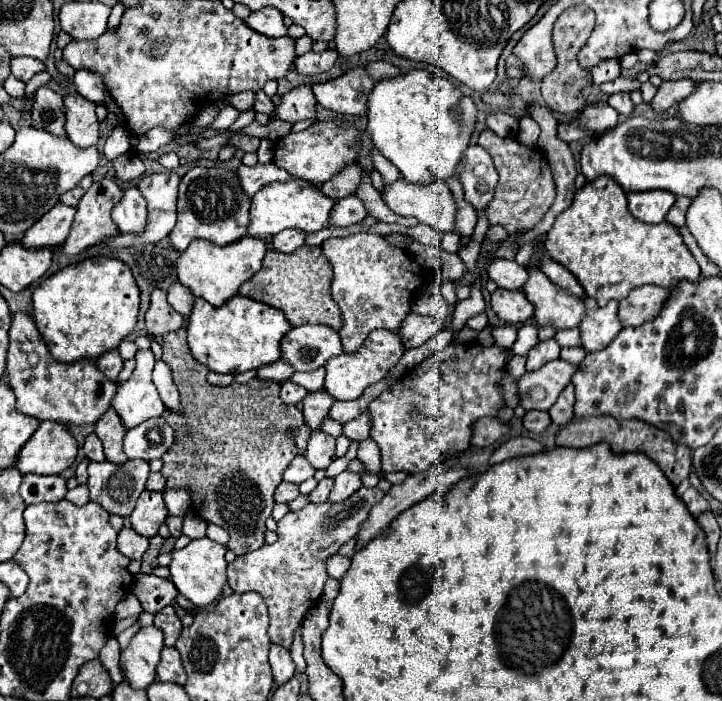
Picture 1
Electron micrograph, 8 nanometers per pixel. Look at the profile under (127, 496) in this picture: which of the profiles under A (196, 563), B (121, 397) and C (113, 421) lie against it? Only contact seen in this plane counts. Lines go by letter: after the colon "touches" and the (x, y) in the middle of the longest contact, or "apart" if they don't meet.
A: apart
B: apart
C: touches (115, 462)

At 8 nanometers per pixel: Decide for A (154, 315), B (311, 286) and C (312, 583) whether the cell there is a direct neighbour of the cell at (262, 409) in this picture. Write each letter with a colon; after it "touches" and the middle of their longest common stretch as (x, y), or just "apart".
A: touches (174, 330)
B: apart
C: touches (251, 550)

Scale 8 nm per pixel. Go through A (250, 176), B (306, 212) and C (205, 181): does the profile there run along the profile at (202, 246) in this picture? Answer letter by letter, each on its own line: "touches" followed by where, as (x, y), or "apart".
A: apart
B: touches (254, 236)
C: touches (214, 242)

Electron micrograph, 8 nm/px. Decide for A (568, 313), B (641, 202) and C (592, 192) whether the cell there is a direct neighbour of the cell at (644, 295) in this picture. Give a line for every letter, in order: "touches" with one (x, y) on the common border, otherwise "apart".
A: apart
B: apart
C: touches (646, 284)

